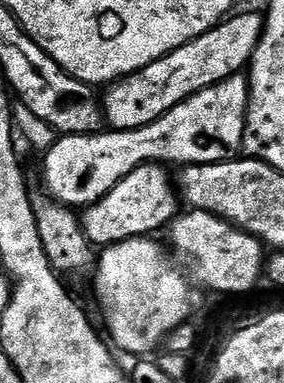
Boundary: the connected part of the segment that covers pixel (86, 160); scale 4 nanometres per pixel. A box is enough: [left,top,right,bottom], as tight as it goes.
[42,74,250,209]

